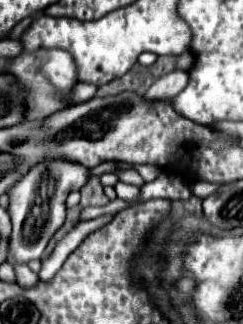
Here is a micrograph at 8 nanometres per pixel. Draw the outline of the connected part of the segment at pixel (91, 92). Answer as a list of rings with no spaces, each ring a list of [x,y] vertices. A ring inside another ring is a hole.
[[[78,83],[74,87],[74,103],[82,103],[82,101],[88,101],[96,95],[98,91],[98,85],[90,85],[90,83]]]

